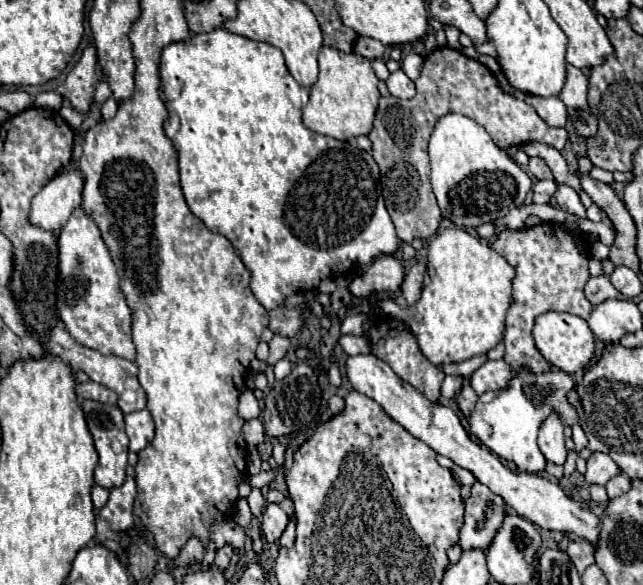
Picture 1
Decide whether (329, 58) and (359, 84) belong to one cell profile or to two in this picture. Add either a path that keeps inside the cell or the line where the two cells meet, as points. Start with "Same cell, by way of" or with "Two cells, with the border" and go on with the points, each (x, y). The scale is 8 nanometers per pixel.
Same cell, by way of (346, 77)

